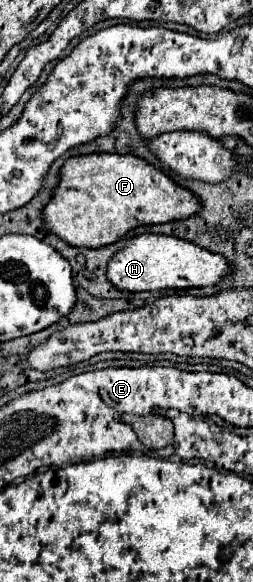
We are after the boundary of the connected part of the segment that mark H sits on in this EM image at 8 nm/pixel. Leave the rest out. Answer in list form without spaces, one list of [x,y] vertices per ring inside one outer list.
[[[138,234],[130,238],[122,246],[122,250],[118,250],[110,258],[106,266],[106,278],[110,280],[110,284],[126,292],[212,286],[220,278],[224,278],[228,272],[230,272],[230,266],[224,256],[202,250],[196,244],[180,240],[176,236],[164,236],[164,234]]]

